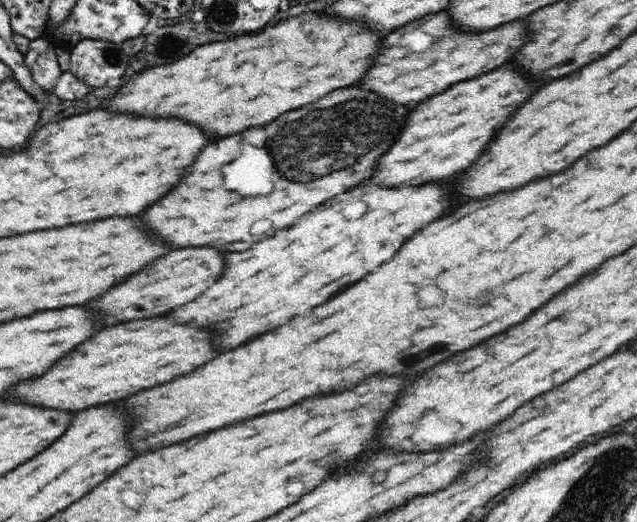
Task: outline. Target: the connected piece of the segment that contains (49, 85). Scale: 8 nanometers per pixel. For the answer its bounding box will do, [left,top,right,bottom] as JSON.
[24,36,63,92]

